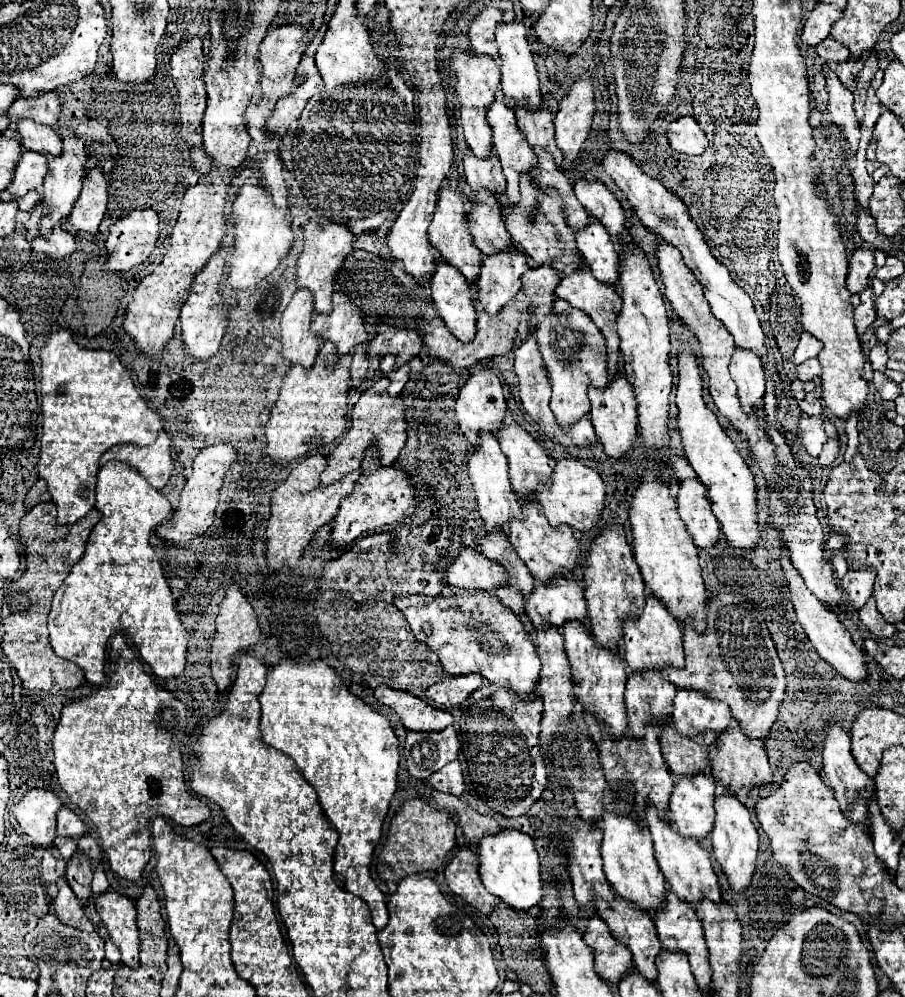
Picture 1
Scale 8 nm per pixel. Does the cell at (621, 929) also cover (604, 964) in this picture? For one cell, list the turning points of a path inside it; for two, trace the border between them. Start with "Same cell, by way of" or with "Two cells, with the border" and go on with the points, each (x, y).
Two cells, with the border (596, 915), (599, 915), (607, 923), (610, 933), (615, 937), (615, 940), (623, 946), (627, 946), (632, 954), (634, 967)

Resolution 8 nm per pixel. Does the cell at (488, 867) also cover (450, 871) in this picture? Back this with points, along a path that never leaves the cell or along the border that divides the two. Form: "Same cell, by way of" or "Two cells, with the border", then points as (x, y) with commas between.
Two cells, with the border (475, 848), (478, 856), (477, 869), (479, 871), (481, 880), (483, 881), (485, 888), (491, 894), (498, 896), (499, 900)

